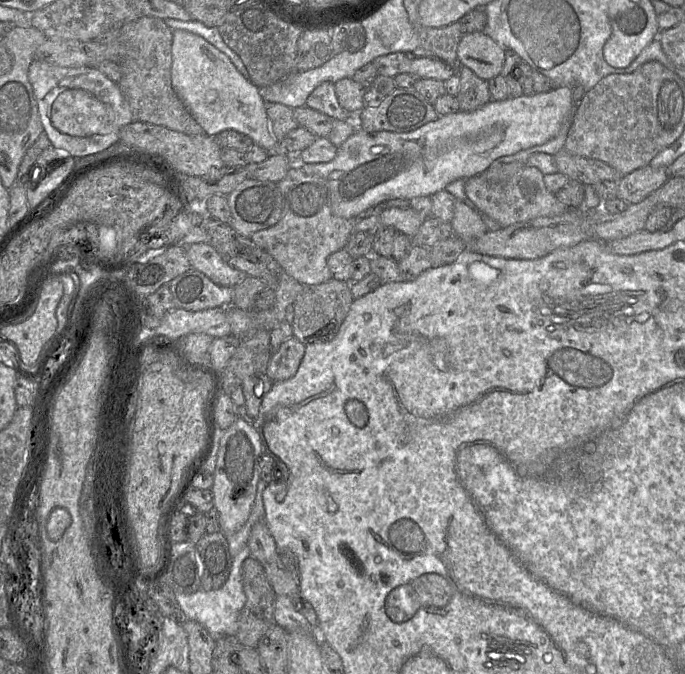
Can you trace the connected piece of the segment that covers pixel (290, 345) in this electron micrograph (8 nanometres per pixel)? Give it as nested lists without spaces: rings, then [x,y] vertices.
[[[295,337],[289,338],[276,352],[273,352],[266,375],[273,382],[282,382],[292,378],[296,374],[304,354],[305,345]]]

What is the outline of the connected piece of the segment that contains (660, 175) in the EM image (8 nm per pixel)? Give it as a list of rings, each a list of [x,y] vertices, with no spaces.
[[[645,166],[630,172],[618,181],[615,197],[628,204],[636,204],[660,188],[667,180],[667,168]]]

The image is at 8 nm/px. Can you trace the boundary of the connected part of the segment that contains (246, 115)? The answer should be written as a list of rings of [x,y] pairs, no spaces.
[[[173,30],[172,41],[172,87],[185,108],[209,136],[217,136],[224,130],[235,130],[249,136],[254,144],[269,153],[285,153],[274,134],[266,111],[266,102],[261,90],[244,77],[229,57],[199,35],[185,30]]]

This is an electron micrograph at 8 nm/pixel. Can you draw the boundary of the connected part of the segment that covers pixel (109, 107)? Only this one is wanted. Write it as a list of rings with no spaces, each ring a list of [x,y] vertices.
[[[34,59],[28,77],[51,145],[66,150],[74,158],[106,150],[120,140],[121,128],[134,122],[118,83],[96,67],[60,67],[43,59]]]

